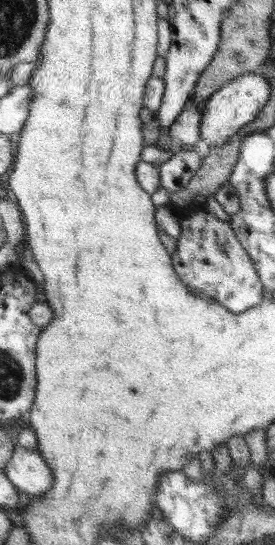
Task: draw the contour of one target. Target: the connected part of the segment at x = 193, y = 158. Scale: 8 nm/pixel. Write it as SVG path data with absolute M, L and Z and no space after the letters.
M196 145L180 147L171 158L160 164L160 185L168 192L186 188L202 165L202 160Z

